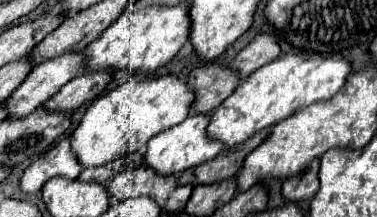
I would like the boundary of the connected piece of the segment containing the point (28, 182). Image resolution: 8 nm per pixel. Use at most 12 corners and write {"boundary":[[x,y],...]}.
{"boundary":[[64,138],[24,172],[20,190],[36,194],[50,178],[76,180],[80,164]]}

